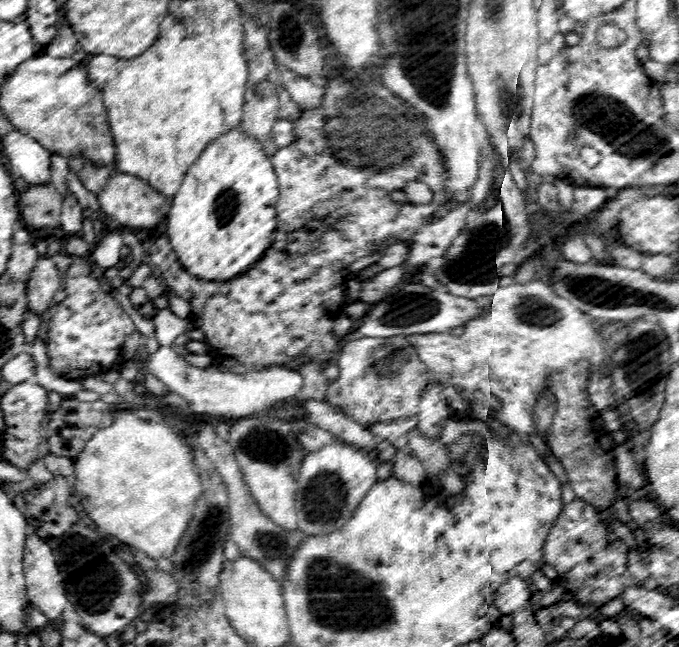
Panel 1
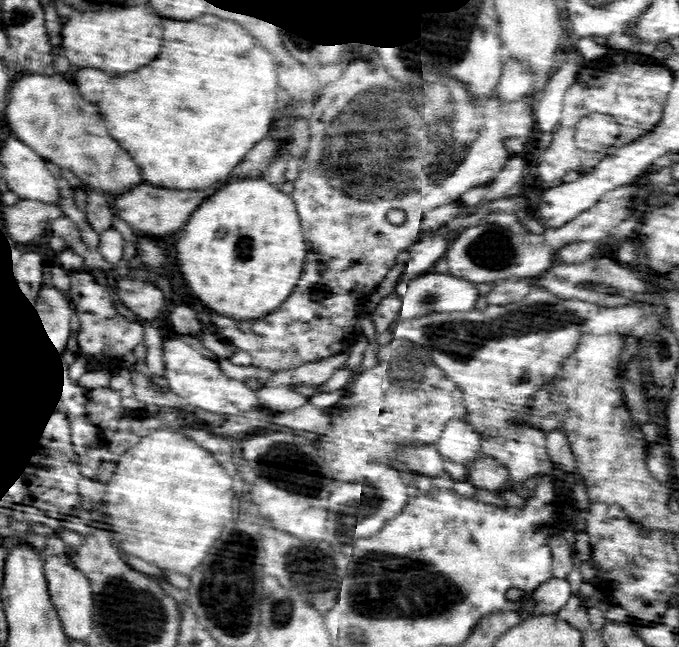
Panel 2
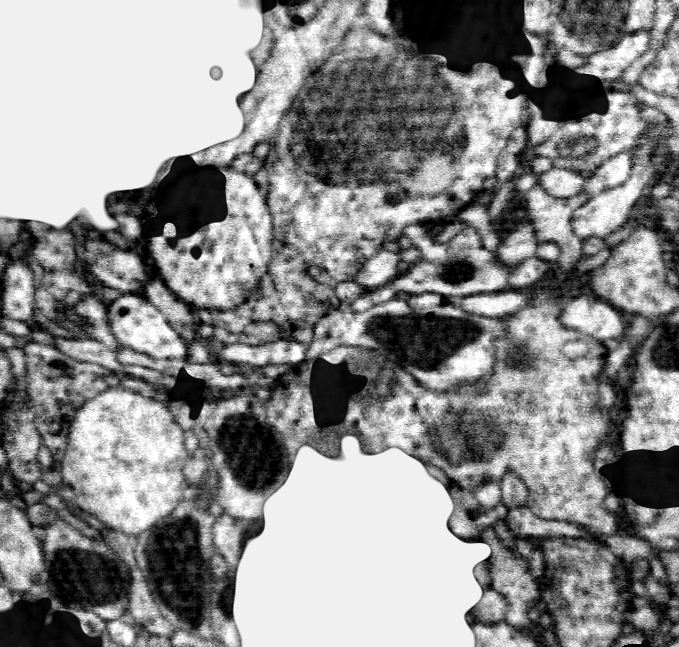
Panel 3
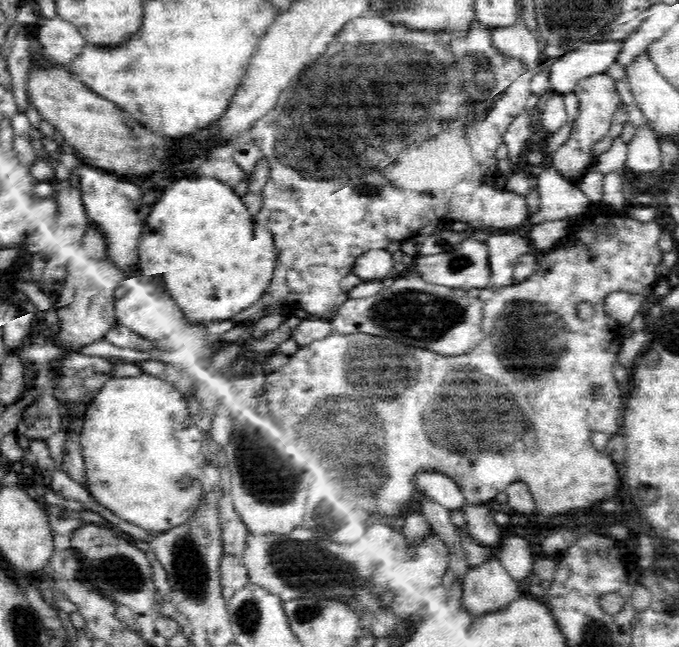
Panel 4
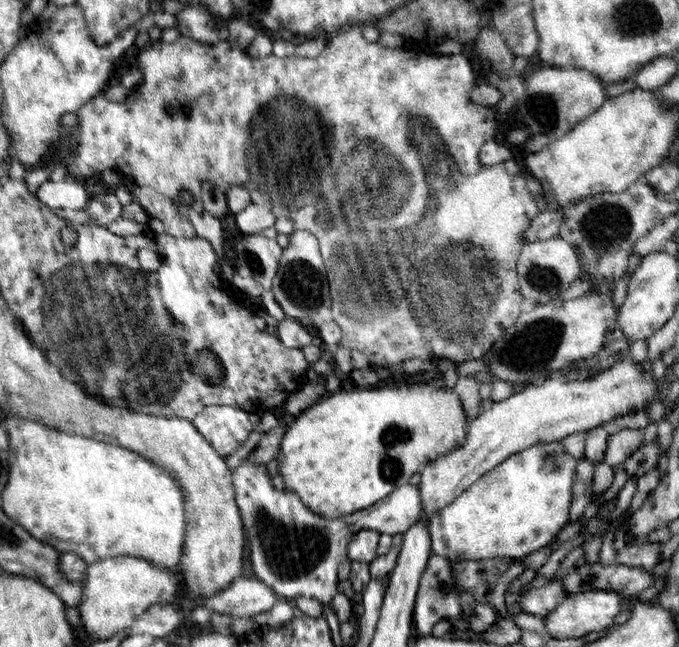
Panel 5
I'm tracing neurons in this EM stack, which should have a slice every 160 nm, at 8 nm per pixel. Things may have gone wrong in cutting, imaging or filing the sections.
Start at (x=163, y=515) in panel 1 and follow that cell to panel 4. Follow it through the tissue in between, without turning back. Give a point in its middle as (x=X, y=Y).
(x=144, y=458)

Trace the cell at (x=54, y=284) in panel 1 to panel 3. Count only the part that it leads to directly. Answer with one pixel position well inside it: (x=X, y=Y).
(x=18, y=295)

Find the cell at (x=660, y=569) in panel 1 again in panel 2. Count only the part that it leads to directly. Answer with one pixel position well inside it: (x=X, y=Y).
(x=585, y=400)

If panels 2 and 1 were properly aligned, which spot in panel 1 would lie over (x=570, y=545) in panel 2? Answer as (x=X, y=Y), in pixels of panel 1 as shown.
(x=531, y=539)

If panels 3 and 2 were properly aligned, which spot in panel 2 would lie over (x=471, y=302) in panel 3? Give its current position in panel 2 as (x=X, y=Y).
(x=507, y=287)

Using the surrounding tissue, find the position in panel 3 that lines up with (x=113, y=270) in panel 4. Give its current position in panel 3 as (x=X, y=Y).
(x=129, y=269)

